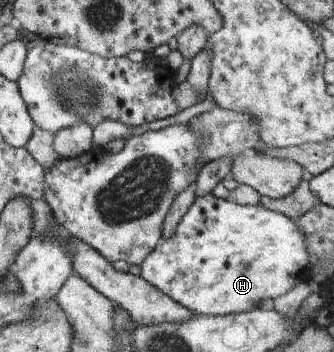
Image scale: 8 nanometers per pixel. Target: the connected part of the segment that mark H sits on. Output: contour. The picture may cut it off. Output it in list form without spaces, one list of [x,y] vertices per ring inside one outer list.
[[[208,194],[197,198],[176,233],[169,240],[162,240],[145,259],[141,276],[196,315],[240,314],[261,304],[268,305],[271,299],[286,293],[305,278],[313,265],[308,245],[301,228],[289,216],[267,210],[260,203],[240,205],[232,199],[223,200]]]

